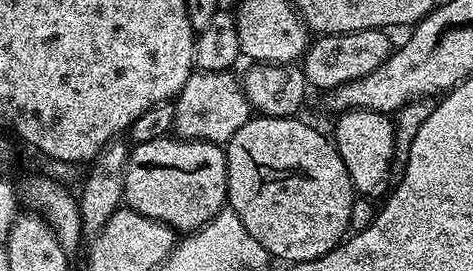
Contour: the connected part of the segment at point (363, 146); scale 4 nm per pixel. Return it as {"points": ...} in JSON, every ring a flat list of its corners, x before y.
{"points":[[375,110,343,111,332,133,332,140,340,152,344,166,349,170,349,178,357,193,378,196,387,191,385,186,392,158,396,156,397,142,394,136,394,123,389,115,376,113]]}

